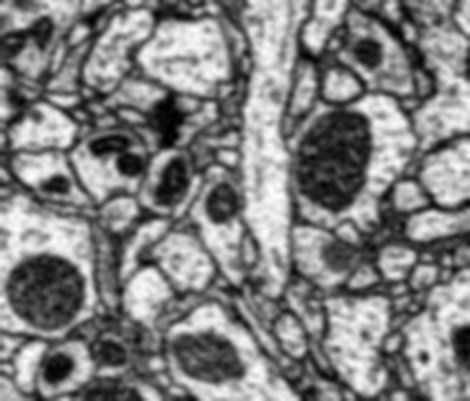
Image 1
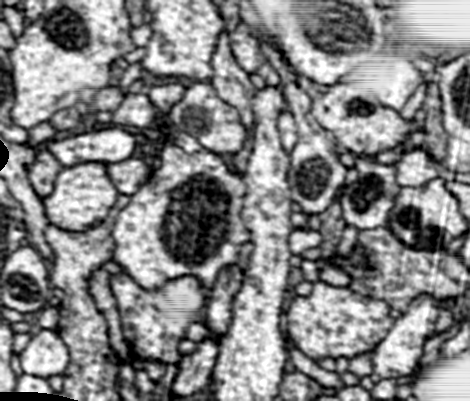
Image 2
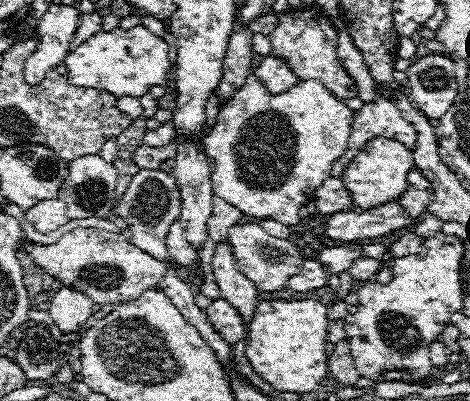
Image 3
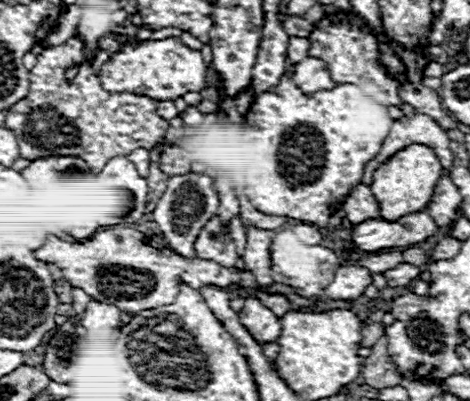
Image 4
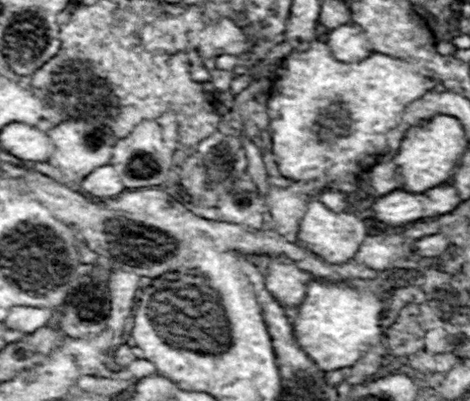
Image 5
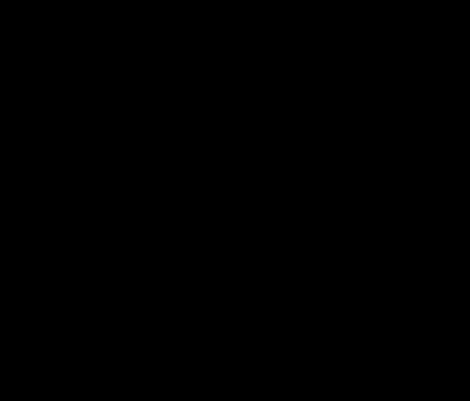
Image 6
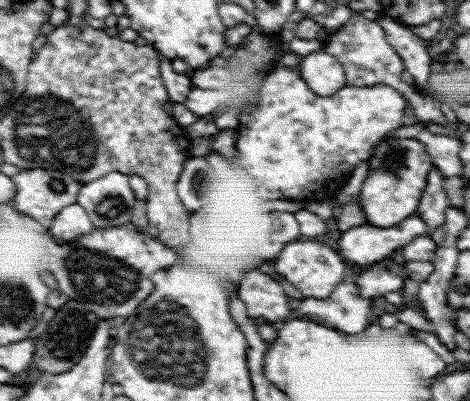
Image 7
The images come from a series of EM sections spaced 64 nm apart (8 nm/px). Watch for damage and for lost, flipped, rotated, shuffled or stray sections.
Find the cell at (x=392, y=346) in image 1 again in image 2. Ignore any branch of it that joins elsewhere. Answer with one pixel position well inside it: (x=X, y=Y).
(x=139, y=34)

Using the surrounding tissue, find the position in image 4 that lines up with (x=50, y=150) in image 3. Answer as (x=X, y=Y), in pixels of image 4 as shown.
(x=83, y=155)

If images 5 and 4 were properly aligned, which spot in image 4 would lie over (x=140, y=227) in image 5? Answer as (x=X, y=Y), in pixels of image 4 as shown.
(x=115, y=265)

